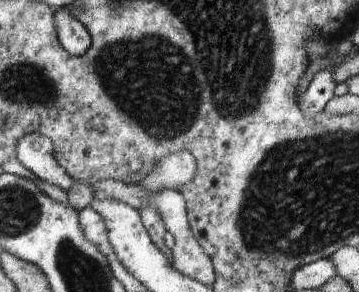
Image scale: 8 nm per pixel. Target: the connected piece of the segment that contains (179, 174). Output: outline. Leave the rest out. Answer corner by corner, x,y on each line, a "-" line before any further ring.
178,151
156,161
150,173
140,181
148,193
160,193
164,189
180,189
184,183
192,181
196,173
196,161
188,151

